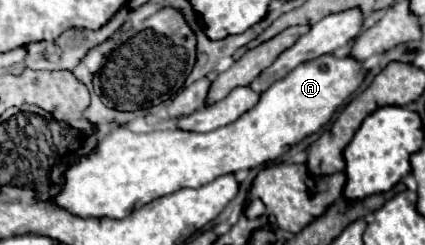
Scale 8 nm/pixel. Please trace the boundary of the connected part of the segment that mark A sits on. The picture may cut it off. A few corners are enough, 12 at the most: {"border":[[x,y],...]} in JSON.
{"border":[[325,54],[207,134],[109,134],[47,202],[119,220],[277,160],[359,88]]}

